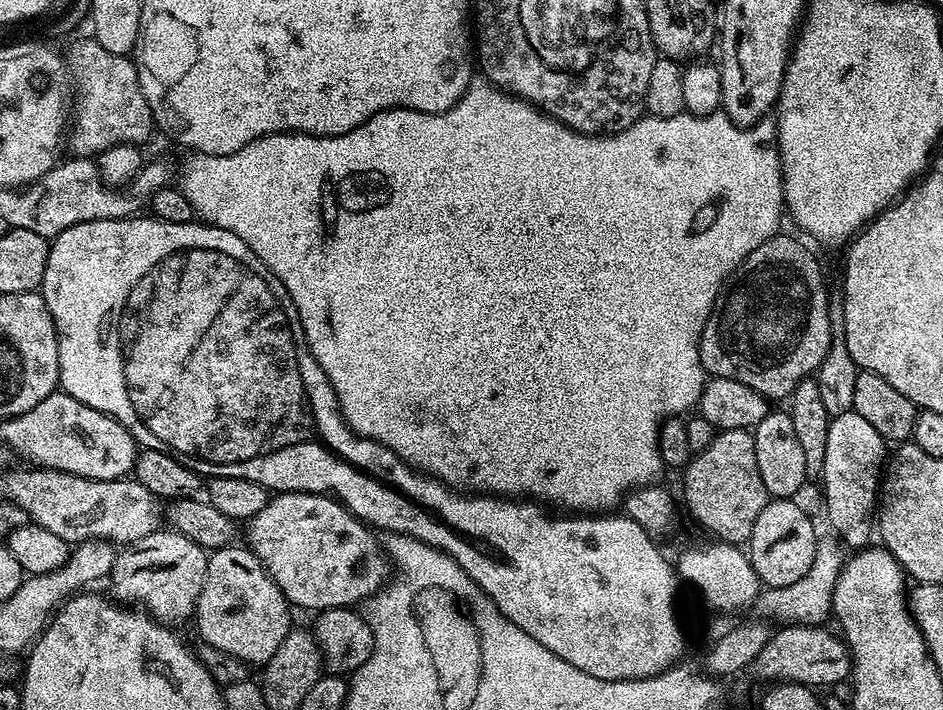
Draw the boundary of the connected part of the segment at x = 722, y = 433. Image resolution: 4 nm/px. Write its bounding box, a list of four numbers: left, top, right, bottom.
[683,428,770,545]

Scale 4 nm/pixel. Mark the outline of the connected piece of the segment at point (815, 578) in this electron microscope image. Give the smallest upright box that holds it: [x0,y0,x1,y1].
[752,536,846,624]

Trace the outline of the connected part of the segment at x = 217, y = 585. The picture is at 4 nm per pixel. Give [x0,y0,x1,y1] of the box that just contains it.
[194,547,290,666]

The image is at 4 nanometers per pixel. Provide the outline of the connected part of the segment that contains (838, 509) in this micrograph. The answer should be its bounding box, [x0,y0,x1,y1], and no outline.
[822,411,886,550]

